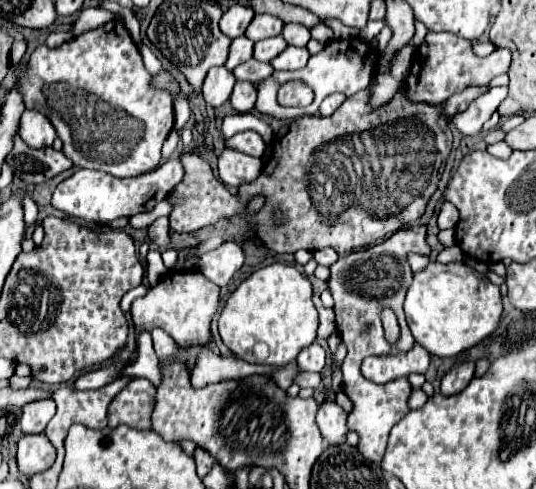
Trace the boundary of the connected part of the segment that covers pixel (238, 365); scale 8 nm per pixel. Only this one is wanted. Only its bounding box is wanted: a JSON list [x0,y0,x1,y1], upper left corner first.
[192,346,276,386]

